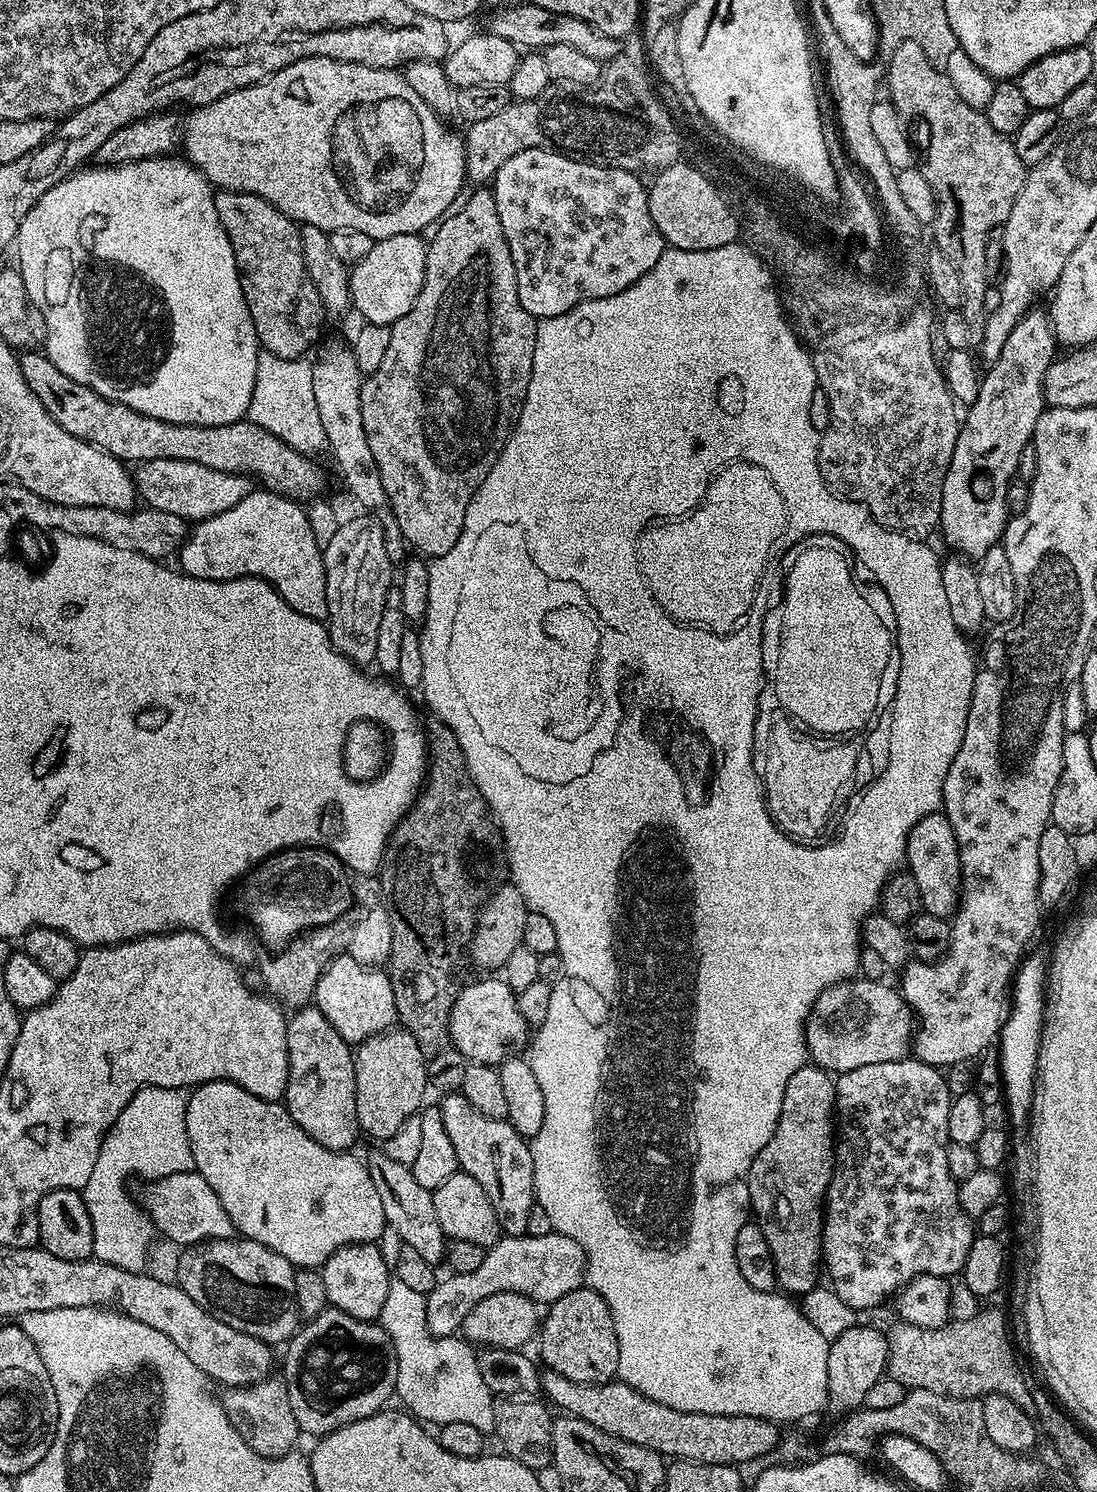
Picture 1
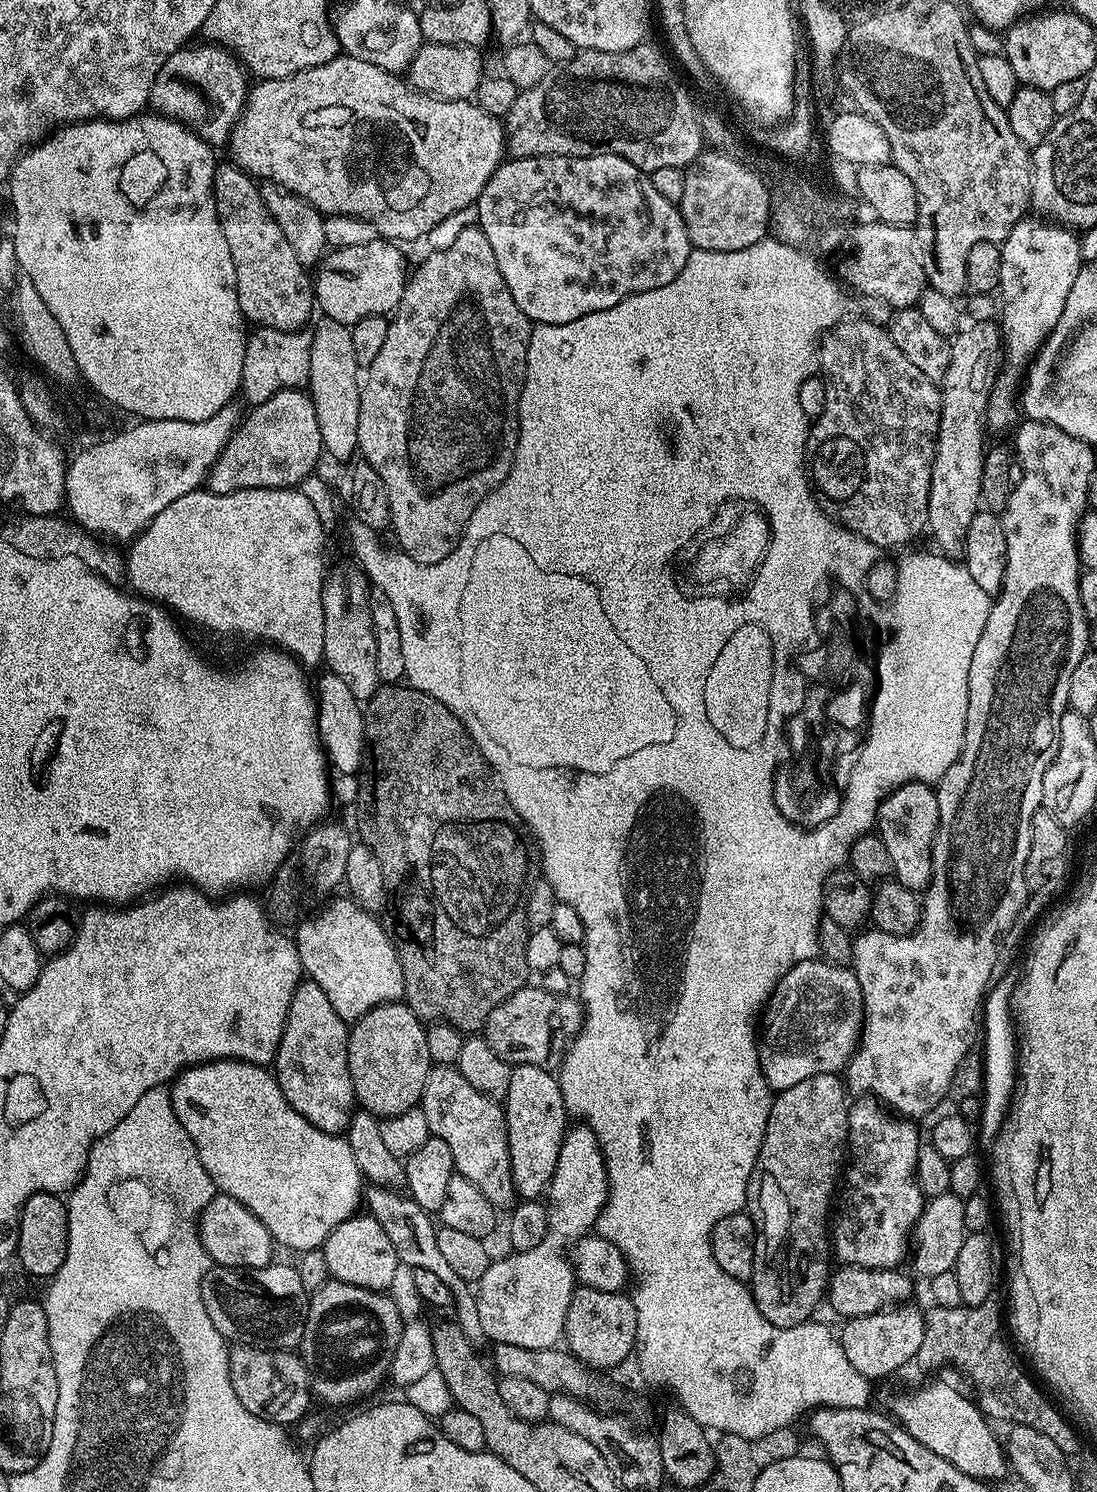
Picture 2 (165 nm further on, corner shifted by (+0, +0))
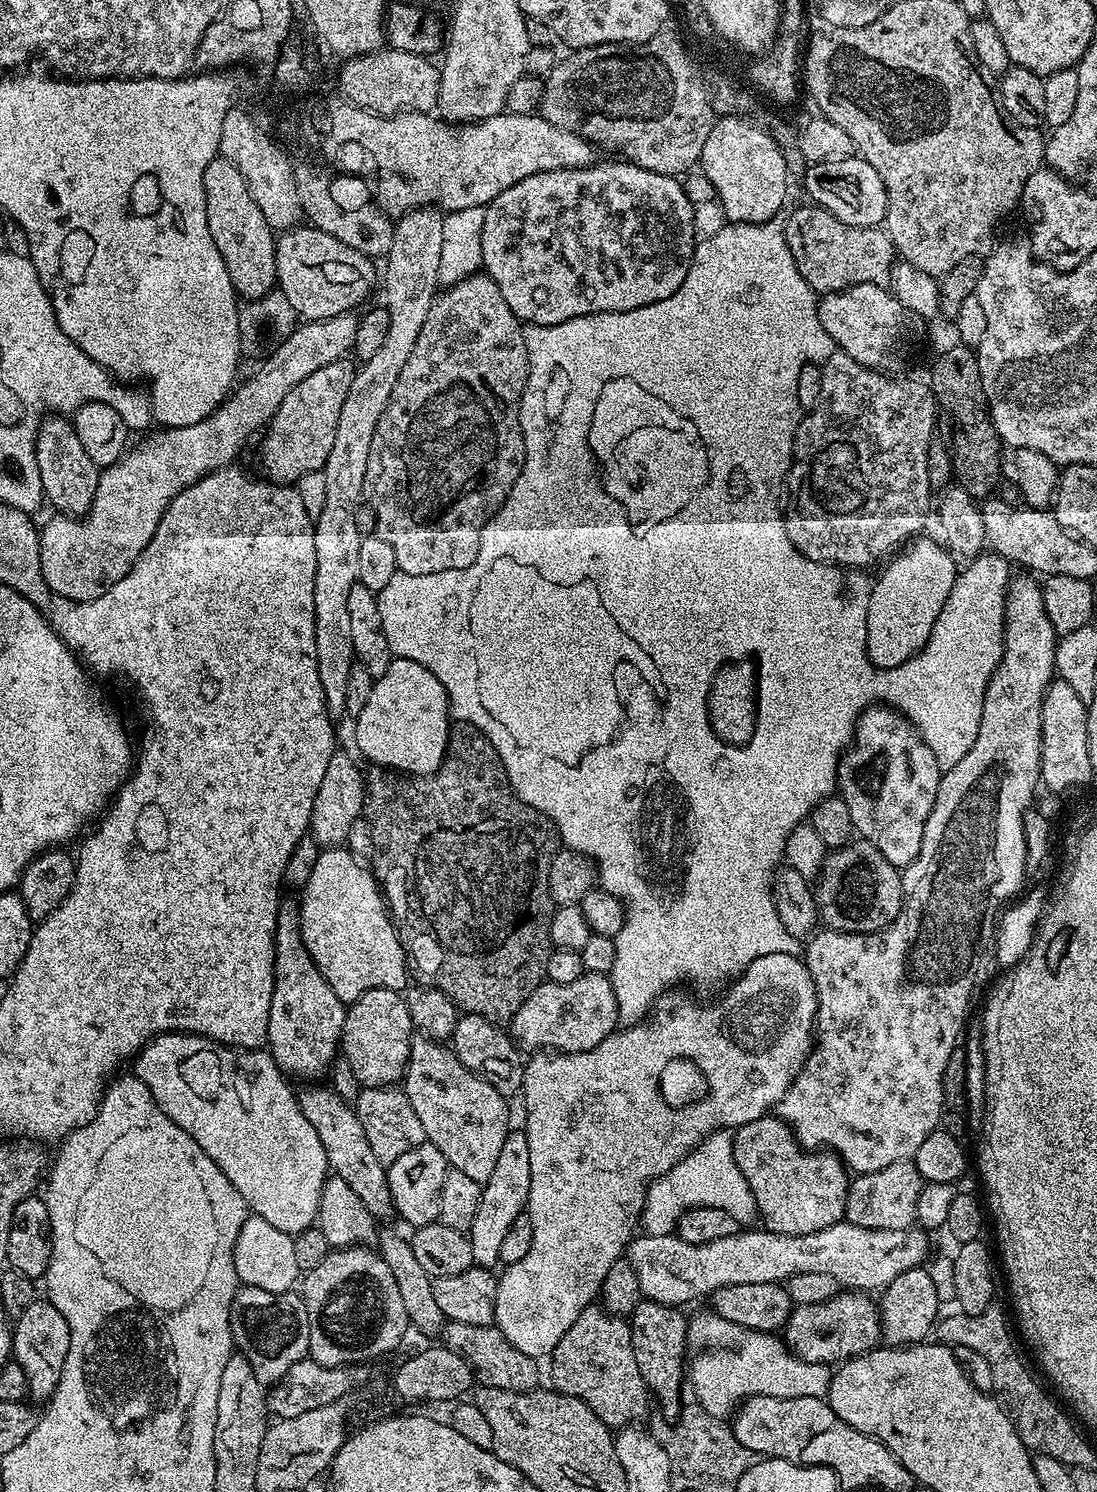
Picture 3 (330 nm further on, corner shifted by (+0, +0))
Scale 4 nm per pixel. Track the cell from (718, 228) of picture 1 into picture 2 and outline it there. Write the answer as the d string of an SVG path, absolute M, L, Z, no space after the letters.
M705 150L683 169L684 185L680 188L678 207L686 222L688 237L693 249L701 248L707 252L729 252L746 250L769 235L769 213L767 186L758 171L751 172L735 155L727 151Z

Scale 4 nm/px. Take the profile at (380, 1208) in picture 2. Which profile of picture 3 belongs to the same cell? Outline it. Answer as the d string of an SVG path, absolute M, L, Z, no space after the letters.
M320 1086L301 1087L304 1089L299 1089L298 1099L302 1114L306 1114L306 1122L310 1122L318 1138L322 1138L322 1150L326 1150L329 1169L338 1178L342 1178L342 1182L348 1183L350 1190L358 1194L366 1210L370 1210L377 1221L384 1222L394 1212L387 1167L378 1162L374 1150L370 1150L370 1142L366 1142L366 1133L362 1130L362 1122L358 1122L355 1107L339 1097L331 1087L316 1087Z

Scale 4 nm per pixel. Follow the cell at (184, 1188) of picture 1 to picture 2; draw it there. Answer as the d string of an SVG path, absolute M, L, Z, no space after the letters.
M223 1194L213 1196L212 1201L200 1214L198 1231L202 1246L213 1265L247 1270L265 1268L266 1265L273 1263L272 1236L266 1230L266 1226L262 1226L262 1222L258 1222L258 1218L254 1218L254 1214L250 1214L250 1210L246 1210L246 1206L242 1206L242 1202L234 1198Z

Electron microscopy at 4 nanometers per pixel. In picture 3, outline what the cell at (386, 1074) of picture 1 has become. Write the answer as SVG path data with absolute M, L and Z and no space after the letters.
M385 988L366 990L347 1005L344 1029L340 1035L340 1052L354 1070L354 1077L366 1088L390 1088L399 1085L410 1058L414 1029L407 999Z

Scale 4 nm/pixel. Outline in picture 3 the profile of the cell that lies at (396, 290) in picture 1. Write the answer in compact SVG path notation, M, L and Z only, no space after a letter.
M297 226L281 235L276 241L276 283L278 291L290 302L290 306L294 306L297 317L303 318L305 321L325 320L326 318L334 318L343 312L350 312L359 309L359 304L367 298L372 292L372 287L377 287L378 272L376 276L376 268L373 257L362 254L358 250L354 250L354 246L346 246L346 242L342 242L339 236L331 236L323 232L321 228L313 228L311 226Z

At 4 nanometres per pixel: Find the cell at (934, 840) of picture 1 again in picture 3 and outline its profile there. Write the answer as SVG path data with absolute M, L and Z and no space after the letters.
M873 706L860 713L852 743L841 755L840 768L836 772L838 795L846 802L846 810L850 810L853 829L863 839L869 840L886 862L901 870L914 862L914 858L918 858L918 850L922 850L922 834L926 830L930 810L934 810L941 775L942 770L930 746L926 746L907 716L891 706Z

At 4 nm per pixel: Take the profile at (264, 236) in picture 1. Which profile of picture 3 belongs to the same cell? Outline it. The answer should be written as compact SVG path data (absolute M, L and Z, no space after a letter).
M217 158L210 162L210 166L206 166L204 189L206 222L210 226L210 238L214 238L214 246L218 246L222 262L226 262L226 270L230 274L230 282L237 297L257 300L270 294L277 287L277 237L266 218L262 218L262 210L258 210L254 198L250 198L246 178L238 174L238 170L230 161Z

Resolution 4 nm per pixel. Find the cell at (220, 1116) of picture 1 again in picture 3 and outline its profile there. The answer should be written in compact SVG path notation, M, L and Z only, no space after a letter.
M165 1032L136 1053L135 1064L134 1074L148 1087L154 1102L210 1154L214 1166L218 1166L218 1170L230 1178L234 1190L242 1194L251 1215L266 1218L270 1226L289 1234L316 1224L322 1186L330 1175L326 1150L322 1150L322 1138L318 1138L314 1126L306 1122L297 1093L294 1088L292 1092L285 1073L267 1051L237 1050L207 1040L205 1036Z

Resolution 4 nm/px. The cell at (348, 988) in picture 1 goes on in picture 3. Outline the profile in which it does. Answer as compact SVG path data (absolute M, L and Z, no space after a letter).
M325 847L318 862L314 862L308 883L298 896L302 942L306 942L306 950L310 950L310 958L314 958L322 978L330 982L330 990L334 990L334 994L338 994L338 998L345 1002L356 1000L366 994L366 990L375 988L403 993L410 984L410 964L386 907L384 893L375 875L360 864L363 863L347 847Z

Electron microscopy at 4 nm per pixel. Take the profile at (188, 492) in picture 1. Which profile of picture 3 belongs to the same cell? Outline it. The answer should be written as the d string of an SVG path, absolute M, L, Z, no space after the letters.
M345 358L314 370L310 378L298 382L282 406L274 413L263 429L264 441L260 444L260 464L264 467L263 475L271 483L285 486L295 485L306 474L319 472L324 467L330 450L334 447L334 433L338 426L338 413L342 411L342 402L346 402L346 390L357 369L351 359Z

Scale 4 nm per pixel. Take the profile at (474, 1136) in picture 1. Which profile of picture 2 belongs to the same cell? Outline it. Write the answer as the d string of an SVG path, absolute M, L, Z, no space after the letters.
M436 1066L428 1073L424 1093L419 1102L424 1109L426 1122L430 1122L432 1135L442 1138L454 1154L454 1166L459 1175L464 1176L498 1210L508 1210L517 1199L512 1185L512 1167L508 1149L508 1131L504 1121L503 1107L486 1094L474 1090L460 1069L455 1066Z

